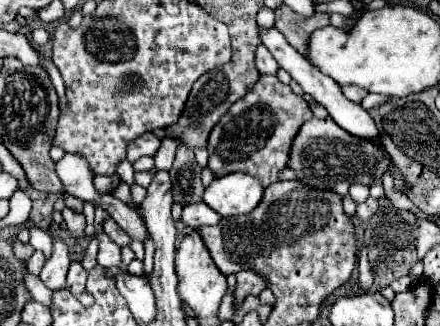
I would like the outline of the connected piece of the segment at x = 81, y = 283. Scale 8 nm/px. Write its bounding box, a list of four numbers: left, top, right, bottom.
[67,262,93,306]

